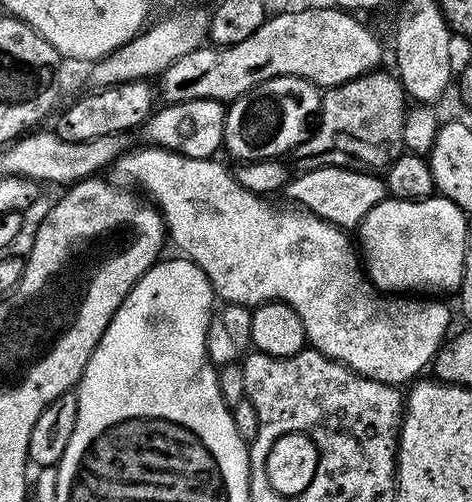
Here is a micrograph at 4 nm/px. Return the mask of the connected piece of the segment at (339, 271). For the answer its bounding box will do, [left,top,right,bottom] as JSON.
[113,146,451,386]

